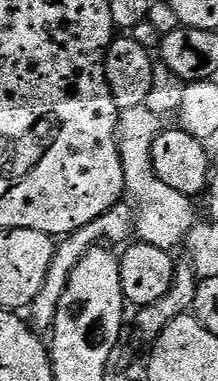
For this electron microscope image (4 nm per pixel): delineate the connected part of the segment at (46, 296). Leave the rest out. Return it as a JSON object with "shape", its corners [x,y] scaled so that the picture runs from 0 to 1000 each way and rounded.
{"shape":[[[555,530],[459,567],[450,577],[417,580],[413,588],[385,591],[381,598],[349,604],[271,633],[252,669],[234,682],[234,698],[216,709],[197,756],[183,759],[174,777],[138,806],[138,822],[147,822],[151,835],[142,835],[142,843],[170,869],[202,871],[234,858],[257,835],[266,793],[284,782],[284,772],[335,719],[339,703],[372,688],[381,672],[408,656],[422,656],[431,646],[491,635],[486,630],[523,640],[564,638],[560,643],[601,633],[619,617],[628,570],[633,562],[610,538],[601,543],[583,530]]]}

